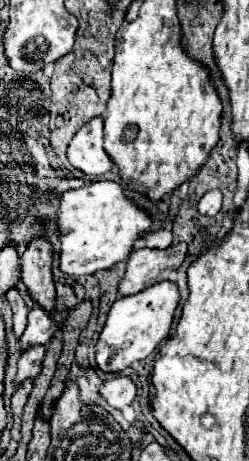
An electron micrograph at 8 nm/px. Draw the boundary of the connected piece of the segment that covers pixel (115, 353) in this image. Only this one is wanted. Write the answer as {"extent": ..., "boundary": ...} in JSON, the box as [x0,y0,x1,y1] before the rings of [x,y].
{"extent":[95,280,179,374],"boundary":[[[169,280],[157,282],[155,286],[149,286],[139,294],[117,298],[109,308],[107,322],[95,344],[97,368],[103,372],[119,374],[133,362],[145,360],[159,346],[159,342],[169,336],[177,304],[179,304],[179,290],[177,284]]]}

